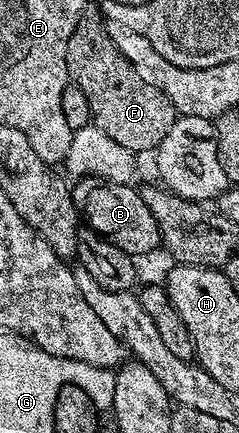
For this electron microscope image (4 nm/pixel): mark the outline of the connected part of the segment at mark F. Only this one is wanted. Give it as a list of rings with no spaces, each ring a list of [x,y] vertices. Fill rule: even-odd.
[[[102,16],[80,17],[69,39],[67,71],[73,84],[85,93],[94,124],[132,153],[142,155],[146,149],[154,150],[164,144],[176,128],[173,103],[158,87],[141,79],[133,63],[121,55]]]

